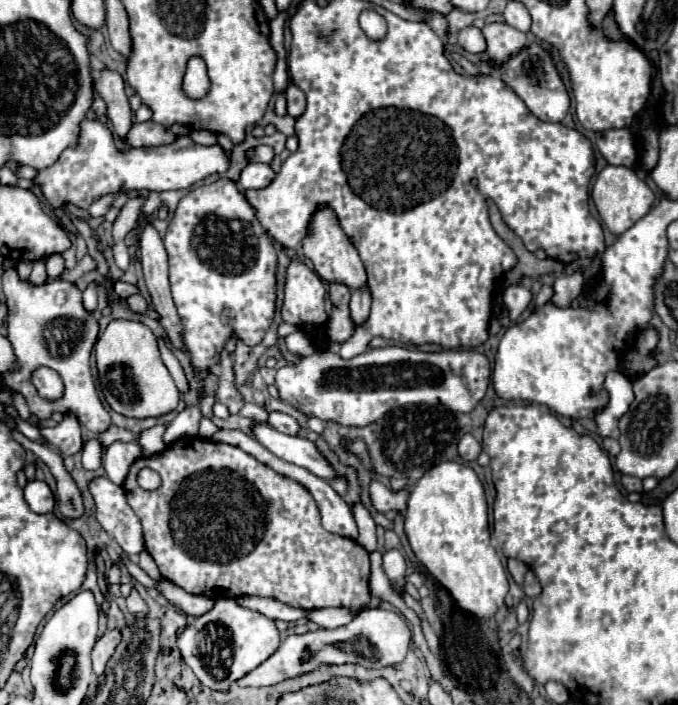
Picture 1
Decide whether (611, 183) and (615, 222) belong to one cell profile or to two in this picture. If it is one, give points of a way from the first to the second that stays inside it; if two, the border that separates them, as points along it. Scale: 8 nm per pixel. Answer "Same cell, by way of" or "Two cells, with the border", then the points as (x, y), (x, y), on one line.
Same cell, by way of (612, 223)

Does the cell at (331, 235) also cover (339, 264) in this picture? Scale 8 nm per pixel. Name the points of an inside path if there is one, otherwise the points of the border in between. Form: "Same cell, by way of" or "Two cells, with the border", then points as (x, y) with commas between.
Same cell, by way of (341, 246)

